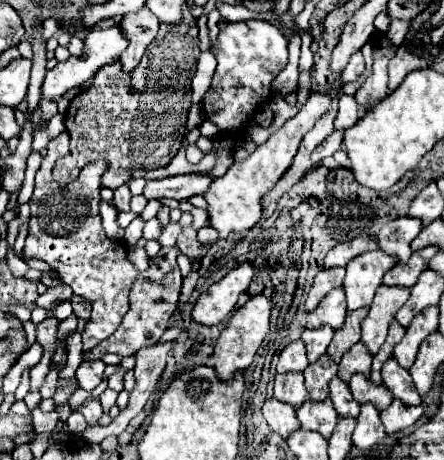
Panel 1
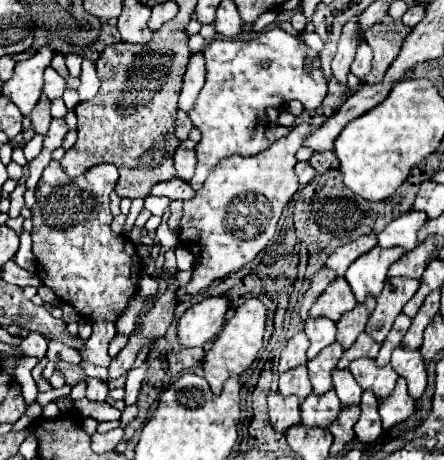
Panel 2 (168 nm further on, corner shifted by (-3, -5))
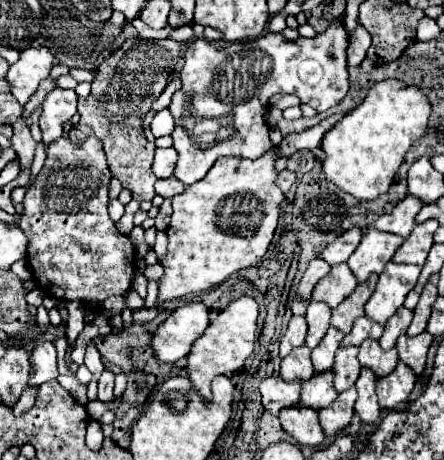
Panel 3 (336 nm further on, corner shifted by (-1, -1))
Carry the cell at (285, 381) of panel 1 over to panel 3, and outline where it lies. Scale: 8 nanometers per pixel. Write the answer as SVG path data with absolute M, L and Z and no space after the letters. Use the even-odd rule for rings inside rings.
M306 345L290 351L290 355L286 355L280 363L280 377L286 381L296 381L296 379L308 381L314 375L310 353L312 351Z

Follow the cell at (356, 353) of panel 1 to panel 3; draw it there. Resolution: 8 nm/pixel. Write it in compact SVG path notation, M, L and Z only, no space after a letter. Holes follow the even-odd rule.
M356 319L354 321L354 327L352 331L342 339L342 347L348 347L348 345L360 345L364 339L372 337L372 339L380 339L384 327L380 323L374 323L372 319Z

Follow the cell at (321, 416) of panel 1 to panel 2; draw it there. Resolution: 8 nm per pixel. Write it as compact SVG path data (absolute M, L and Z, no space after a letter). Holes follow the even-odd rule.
M330 389L326 395L314 395L310 393L302 403L300 403L300 413L302 413L302 425L306 427L328 427L330 423L336 421L336 415L342 411L342 405L336 397L336 391Z

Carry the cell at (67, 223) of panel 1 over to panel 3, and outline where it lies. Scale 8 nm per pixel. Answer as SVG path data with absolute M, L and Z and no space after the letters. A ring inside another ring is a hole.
M66 135L56 139L48 147L48 157L38 173L34 185L26 191L22 201L24 211L18 219L18 227L30 239L28 261L40 289L62 301L82 301L90 305L102 303L110 295L124 295L130 289L134 273L134 245L122 235L114 221L108 217L108 185L110 169L106 155L102 155L102 143L98 139L86 139L86 143L72 143Z

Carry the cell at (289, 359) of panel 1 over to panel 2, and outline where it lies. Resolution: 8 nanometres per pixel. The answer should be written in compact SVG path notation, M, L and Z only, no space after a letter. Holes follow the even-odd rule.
M296 333L288 345L284 347L282 355L280 355L280 361L278 361L278 371L280 373L286 373L298 365L306 365L308 359L306 359L306 351L308 351L308 337L306 333Z

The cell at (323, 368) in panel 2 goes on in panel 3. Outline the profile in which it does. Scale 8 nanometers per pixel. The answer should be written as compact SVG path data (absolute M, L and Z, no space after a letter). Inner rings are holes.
M330 327L326 337L320 341L320 345L316 349L312 349L312 363L314 363L314 371L328 371L334 365L334 353L340 347L344 335L342 331L338 331L336 327Z

